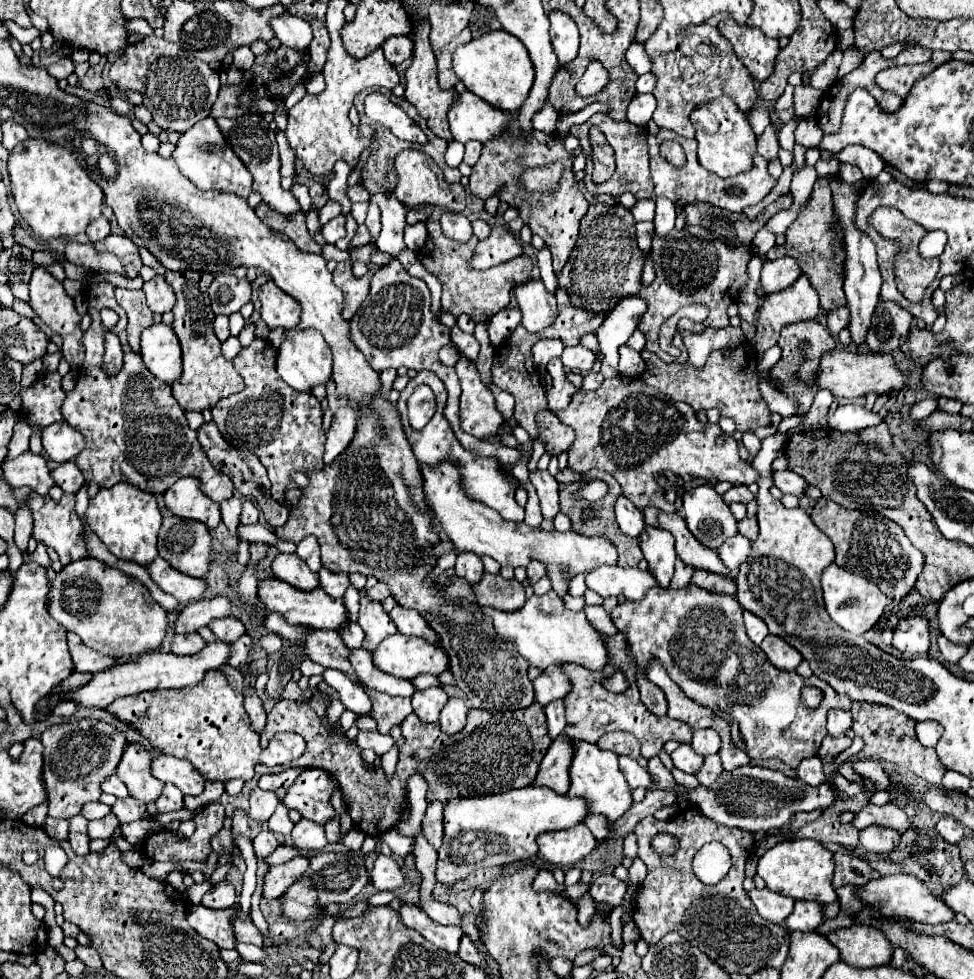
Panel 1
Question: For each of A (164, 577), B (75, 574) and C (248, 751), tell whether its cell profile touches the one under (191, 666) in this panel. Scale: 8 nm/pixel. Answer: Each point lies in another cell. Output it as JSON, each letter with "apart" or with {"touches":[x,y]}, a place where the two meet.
{"A":"apart","B":{"touches":[139,655]},"C":{"touches":[165,688]}}

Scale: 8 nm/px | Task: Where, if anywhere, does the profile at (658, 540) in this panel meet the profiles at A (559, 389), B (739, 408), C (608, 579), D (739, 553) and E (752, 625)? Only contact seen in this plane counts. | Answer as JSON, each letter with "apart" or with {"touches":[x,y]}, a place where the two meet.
{"A":"apart","B":"apart","C":{"touches":[653,576]},"D":"apart","E":"apart"}

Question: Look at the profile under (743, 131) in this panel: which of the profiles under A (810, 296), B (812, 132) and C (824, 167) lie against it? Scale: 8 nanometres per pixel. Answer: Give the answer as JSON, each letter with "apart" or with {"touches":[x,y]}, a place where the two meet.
{"A":"apart","B":"apart","C":"apart"}

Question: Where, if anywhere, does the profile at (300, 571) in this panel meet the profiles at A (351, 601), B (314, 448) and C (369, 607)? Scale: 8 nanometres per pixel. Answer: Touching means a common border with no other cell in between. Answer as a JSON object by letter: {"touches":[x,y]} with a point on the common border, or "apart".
{"A":"apart","B":"apart","C":"apart"}

